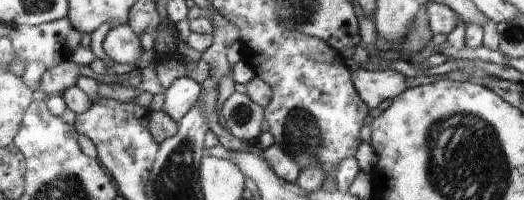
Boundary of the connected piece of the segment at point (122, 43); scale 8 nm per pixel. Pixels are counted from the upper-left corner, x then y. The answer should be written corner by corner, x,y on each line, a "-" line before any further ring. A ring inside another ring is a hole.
127,24
112,27
103,40
103,52
114,63
137,67
143,51
140,36

